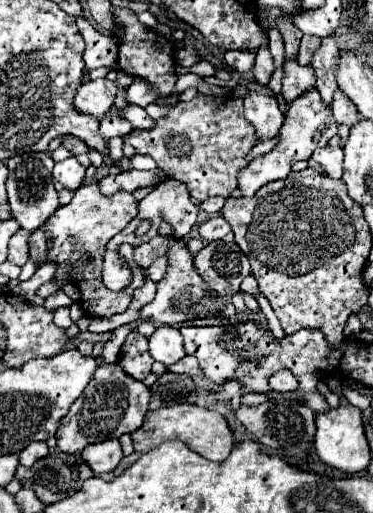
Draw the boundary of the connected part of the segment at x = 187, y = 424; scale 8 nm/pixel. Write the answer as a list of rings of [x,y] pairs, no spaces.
[[[187,402],[162,405],[157,410],[149,410],[143,426],[139,430],[135,430],[131,434],[131,438],[135,444],[135,452],[141,452],[141,454],[153,450],[155,446],[159,446],[165,440],[181,440],[181,442],[187,442],[187,446],[193,452],[205,456],[207,460],[215,460],[215,462],[225,460],[235,446],[233,434],[229,430],[225,418],[219,412],[213,412],[213,410],[207,410],[207,408]]]

